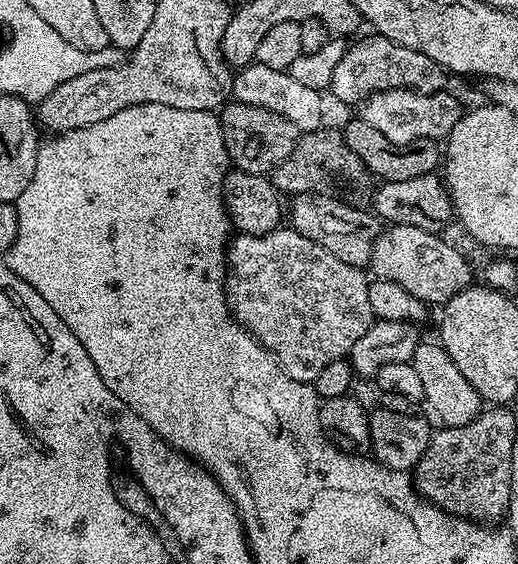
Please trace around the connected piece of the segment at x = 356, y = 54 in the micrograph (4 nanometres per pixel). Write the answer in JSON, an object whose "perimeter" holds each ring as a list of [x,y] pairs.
{"perimeter":[[[361,35],[357,44],[349,43],[346,54],[342,54],[338,66],[334,69],[330,92],[342,103],[356,106],[376,92],[385,92],[391,88],[412,88],[416,92],[443,92],[449,87],[449,73],[445,72],[442,66],[438,66],[434,58],[426,58],[426,54],[418,54],[418,50],[398,46],[398,42],[390,42],[390,38],[385,36],[371,35]]]}

